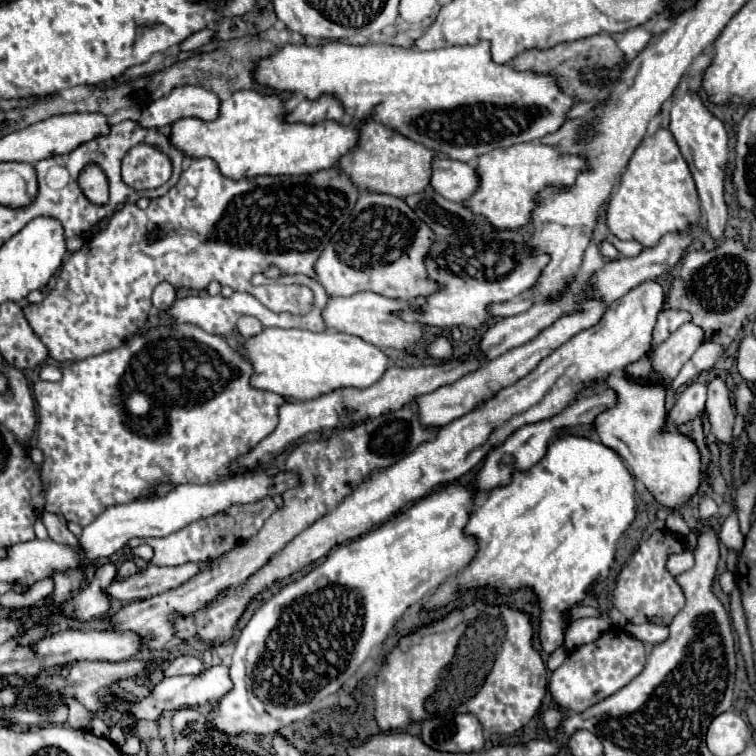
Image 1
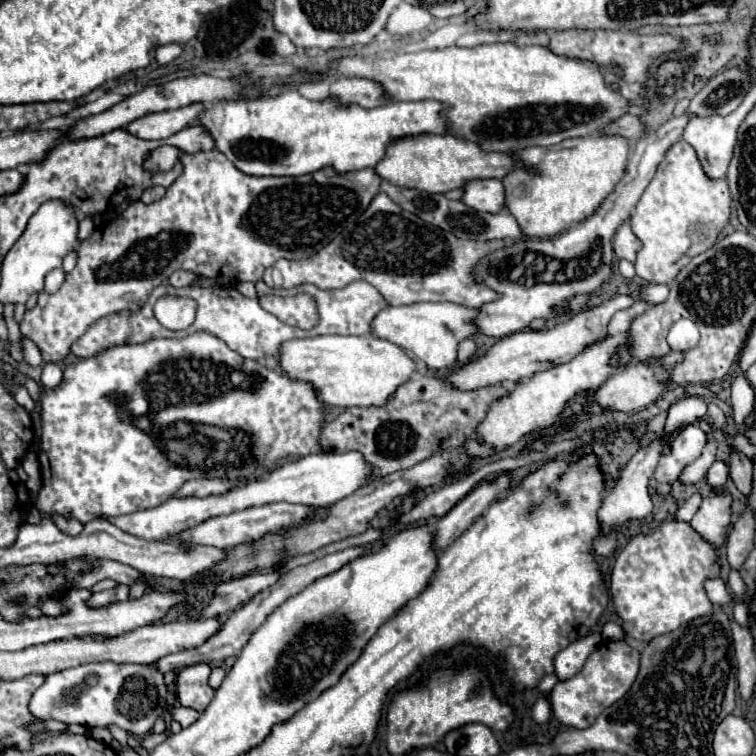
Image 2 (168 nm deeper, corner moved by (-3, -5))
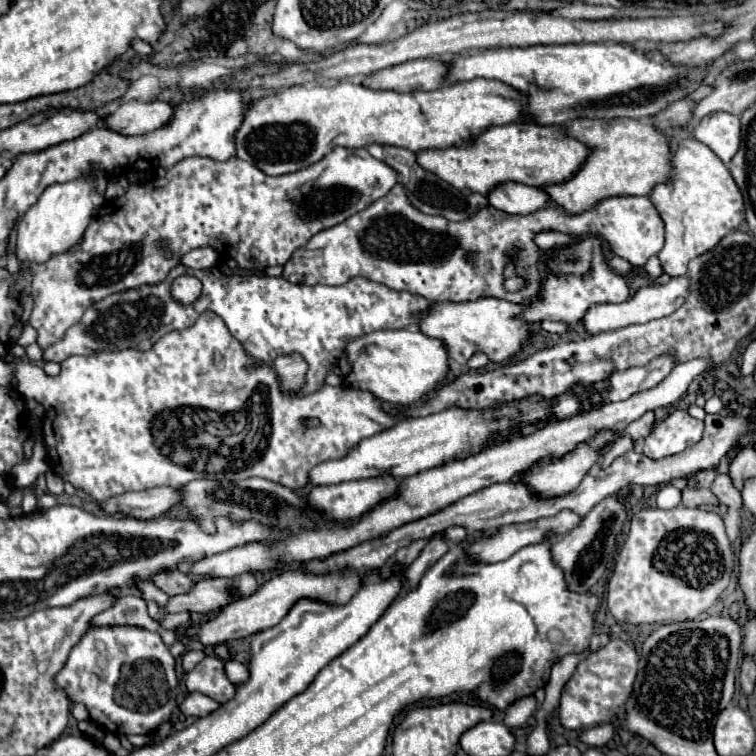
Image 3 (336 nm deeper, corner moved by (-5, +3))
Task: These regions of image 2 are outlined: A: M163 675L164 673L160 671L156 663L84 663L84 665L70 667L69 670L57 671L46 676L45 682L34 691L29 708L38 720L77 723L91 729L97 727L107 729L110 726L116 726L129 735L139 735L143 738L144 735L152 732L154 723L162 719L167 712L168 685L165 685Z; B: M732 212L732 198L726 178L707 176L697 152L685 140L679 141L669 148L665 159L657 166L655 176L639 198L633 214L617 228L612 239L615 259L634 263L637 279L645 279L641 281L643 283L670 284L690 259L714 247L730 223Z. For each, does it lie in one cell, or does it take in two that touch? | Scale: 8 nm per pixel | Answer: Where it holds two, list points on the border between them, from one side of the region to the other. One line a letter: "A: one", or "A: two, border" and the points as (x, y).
A: one
B: two, border (630, 218), (629, 224), (632, 232), (641, 243), (641, 247), (636, 252), (634, 262)

